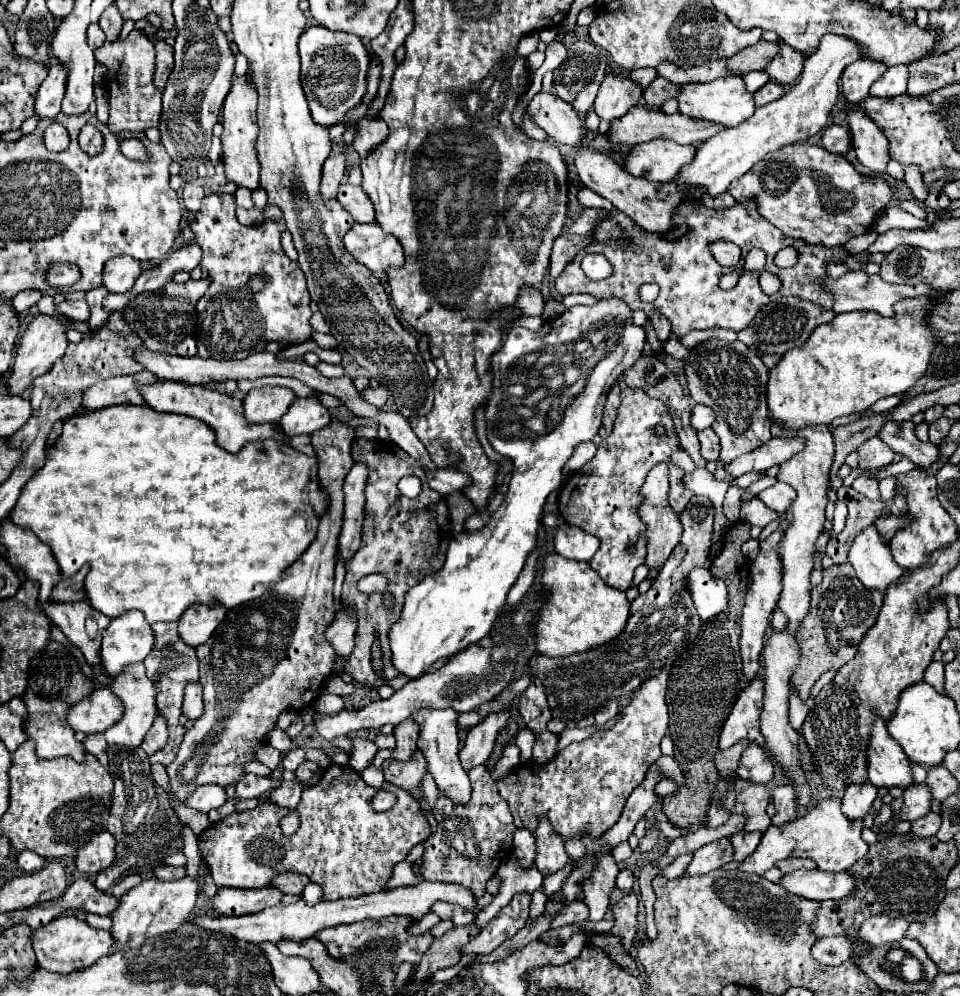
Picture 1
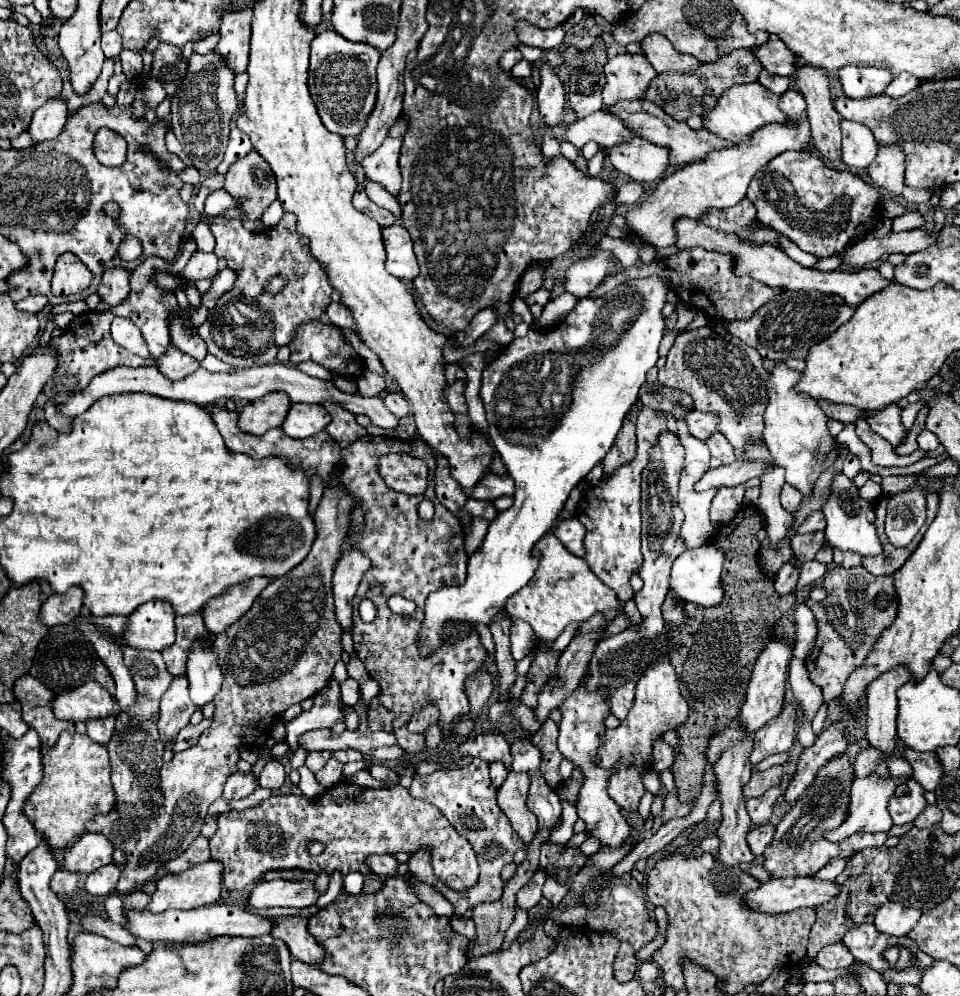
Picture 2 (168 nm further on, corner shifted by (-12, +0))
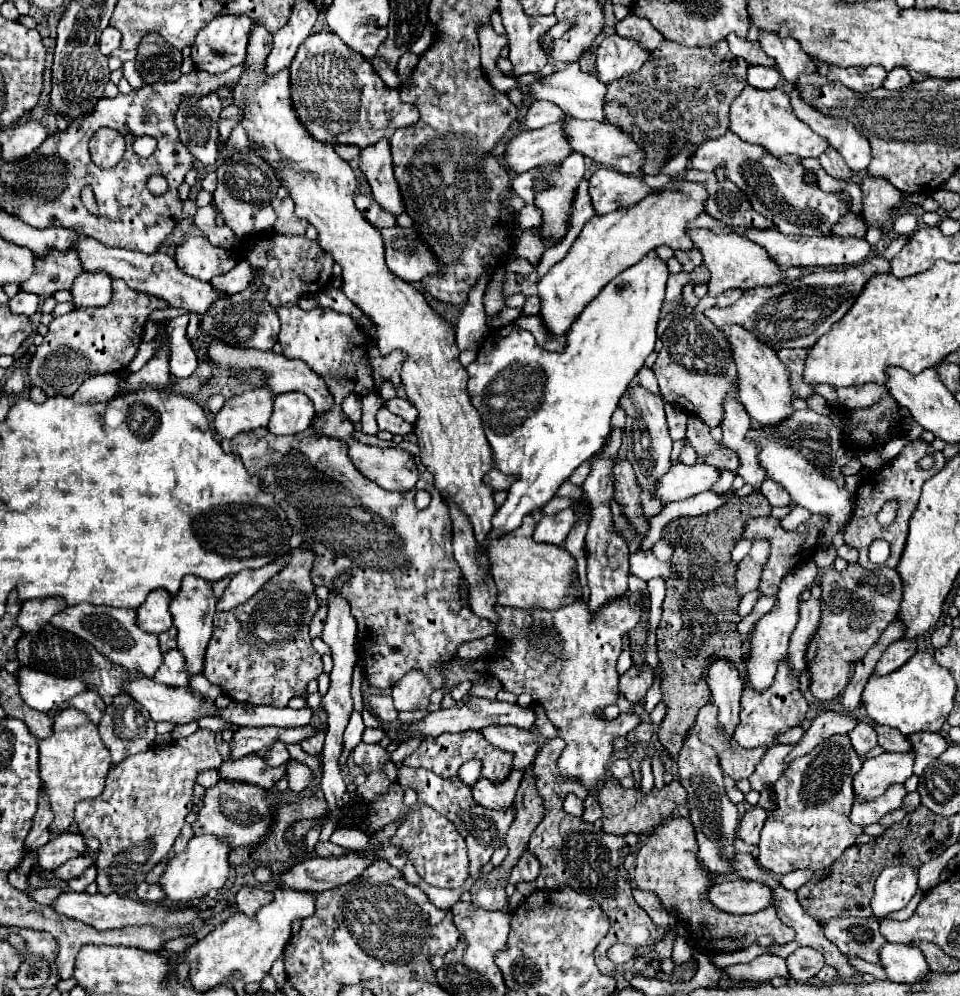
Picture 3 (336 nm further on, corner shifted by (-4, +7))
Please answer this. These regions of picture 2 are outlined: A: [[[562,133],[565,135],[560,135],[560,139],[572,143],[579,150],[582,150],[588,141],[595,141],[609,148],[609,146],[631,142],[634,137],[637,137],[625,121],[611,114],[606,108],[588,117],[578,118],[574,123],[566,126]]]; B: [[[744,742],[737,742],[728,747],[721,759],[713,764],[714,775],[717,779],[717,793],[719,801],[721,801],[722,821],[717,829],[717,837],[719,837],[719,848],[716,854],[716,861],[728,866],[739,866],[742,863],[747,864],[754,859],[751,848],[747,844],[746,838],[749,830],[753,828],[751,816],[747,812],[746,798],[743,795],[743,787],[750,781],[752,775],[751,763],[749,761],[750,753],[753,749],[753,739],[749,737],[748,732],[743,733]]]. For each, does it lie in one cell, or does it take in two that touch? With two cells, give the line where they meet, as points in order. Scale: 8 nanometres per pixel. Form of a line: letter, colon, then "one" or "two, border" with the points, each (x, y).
A: one
B: one

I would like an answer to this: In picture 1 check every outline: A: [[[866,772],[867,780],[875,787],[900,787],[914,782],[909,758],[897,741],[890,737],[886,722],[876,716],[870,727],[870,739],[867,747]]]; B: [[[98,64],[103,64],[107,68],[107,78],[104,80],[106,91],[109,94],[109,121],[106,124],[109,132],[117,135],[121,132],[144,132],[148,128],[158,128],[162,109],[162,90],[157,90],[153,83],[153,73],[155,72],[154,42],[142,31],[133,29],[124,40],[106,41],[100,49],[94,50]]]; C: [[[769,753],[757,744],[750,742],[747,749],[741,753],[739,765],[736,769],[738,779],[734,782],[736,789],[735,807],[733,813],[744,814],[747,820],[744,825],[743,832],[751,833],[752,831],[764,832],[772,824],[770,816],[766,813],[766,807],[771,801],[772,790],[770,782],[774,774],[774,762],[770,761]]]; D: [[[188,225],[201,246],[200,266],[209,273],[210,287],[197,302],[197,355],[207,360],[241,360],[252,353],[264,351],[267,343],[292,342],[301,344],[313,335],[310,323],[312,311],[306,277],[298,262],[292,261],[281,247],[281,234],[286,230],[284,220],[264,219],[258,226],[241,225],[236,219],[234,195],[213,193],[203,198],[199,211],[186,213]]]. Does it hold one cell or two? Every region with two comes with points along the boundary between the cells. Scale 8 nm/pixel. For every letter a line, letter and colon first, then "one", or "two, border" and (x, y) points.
A: one
B: one
C: two, border (738, 778), (745, 778), (769, 785)
D: one

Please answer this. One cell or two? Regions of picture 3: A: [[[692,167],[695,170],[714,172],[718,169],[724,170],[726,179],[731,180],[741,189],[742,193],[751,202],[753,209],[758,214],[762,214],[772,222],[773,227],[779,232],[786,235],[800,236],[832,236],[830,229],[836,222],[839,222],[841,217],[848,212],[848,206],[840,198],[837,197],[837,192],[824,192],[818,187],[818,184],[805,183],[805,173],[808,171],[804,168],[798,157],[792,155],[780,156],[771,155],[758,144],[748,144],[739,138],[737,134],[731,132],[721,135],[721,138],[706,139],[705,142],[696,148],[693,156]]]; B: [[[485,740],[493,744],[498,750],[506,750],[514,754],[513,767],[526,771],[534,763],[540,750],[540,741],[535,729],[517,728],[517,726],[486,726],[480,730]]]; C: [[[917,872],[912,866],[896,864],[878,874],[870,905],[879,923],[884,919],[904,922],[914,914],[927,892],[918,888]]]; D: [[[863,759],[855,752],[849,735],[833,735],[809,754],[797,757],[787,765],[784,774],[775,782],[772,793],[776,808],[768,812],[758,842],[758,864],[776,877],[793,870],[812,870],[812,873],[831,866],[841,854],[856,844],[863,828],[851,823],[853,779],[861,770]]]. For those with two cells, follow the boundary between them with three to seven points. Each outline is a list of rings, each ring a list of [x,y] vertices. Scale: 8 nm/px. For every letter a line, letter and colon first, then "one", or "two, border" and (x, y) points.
A: one
B: one
C: two, border (918, 888), (904, 907), (878, 919)
D: one

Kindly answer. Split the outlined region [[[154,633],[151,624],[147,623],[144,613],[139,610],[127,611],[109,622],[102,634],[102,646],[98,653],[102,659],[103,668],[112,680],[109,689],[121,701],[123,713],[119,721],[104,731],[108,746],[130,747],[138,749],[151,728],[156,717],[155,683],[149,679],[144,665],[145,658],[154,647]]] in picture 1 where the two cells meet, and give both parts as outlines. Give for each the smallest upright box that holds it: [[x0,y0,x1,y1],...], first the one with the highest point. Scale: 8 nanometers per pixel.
[[98,611,154,678],[104,662,158,750]]

